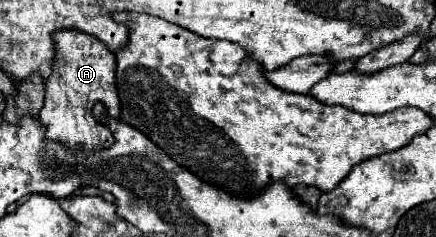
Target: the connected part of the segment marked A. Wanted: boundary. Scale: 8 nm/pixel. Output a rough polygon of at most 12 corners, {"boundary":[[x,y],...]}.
{"boundary":[[53,33],[39,119],[47,139],[111,145],[91,109],[119,117],[115,53],[93,35]]}

